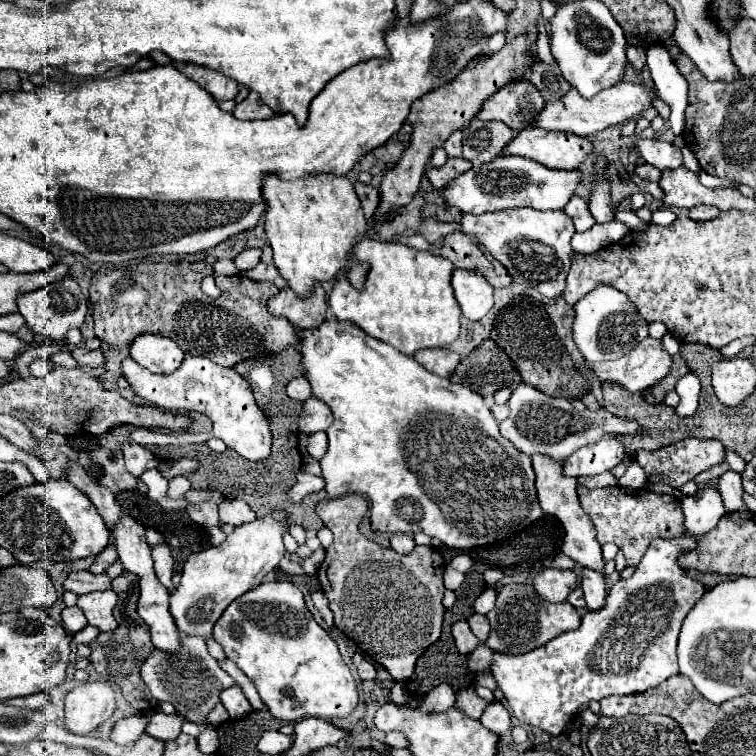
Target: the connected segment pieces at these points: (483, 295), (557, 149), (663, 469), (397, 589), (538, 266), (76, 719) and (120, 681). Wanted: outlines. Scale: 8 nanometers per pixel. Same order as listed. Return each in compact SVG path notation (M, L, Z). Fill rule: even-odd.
M453 270L455 298L467 320L481 320L493 308L493 286L473 270Z
M523 128L503 148L501 156L525 156L547 168L575 170L589 152L591 142L587 138L541 128Z
M681 440L677 444L657 448L653 452L639 450L635 454L635 460L645 470L649 482L661 482L661 484L669 484L669 486L675 486L675 488L693 480L699 472L719 464L723 458L725 458L725 448L719 440Z
M345 494L341 498L321 500L315 508L323 524L333 532L333 544L325 548L325 560L317 570L317 578L323 586L323 592L329 598L329 608L335 614L335 626L347 634L367 656L381 664L395 682L407 682L413 674L417 658L441 636L445 608L441 604L445 586L443 586L443 558L433 546L415 546L407 556L397 554L391 548L383 548L367 540L359 532L359 522L367 512L367 500L357 494Z
M511 208L511 210L499 210L499 212L487 212L487 214L463 214L461 230L473 238L477 238L479 244L487 248L511 274L513 282L531 286L539 290L547 298L559 298L565 288L565 278L571 266L569 254L571 254L571 238L575 234L573 222L563 210L535 210L535 208ZM527 244L543 244L553 250L557 256L557 262L543 262L543 258L533 258L531 248Z
M85 682L65 696L65 726L73 734L87 734L115 712L115 690L107 682Z
M123 572L119 578L113 580L111 588L117 592L119 596L119 602L115 606L115 618L119 622L117 630L111 630L111 632L103 632L99 634L91 644L91 656L89 656L89 662L93 664L93 668L111 684L119 686L125 700L129 704L133 704L133 708L137 710L149 710L149 708L155 708L157 702L149 696L149 690L145 688L145 684L141 682L139 678L139 664L145 660L145 656L153 650L153 644L151 644L151 638L149 638L149 628L145 624L139 624L135 620L131 620L127 614L125 614L125 608L127 608L127 602L129 602L129 596L133 594L135 590L135 582L137 578L133 574L127 574Z

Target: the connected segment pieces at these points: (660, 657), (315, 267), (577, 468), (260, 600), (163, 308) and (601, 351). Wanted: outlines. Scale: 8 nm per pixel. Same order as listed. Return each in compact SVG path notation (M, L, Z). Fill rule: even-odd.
M715 486L699 488L693 496L681 498L683 514L685 514L685 528L687 534L679 540L653 540L637 564L635 572L627 580L619 580L609 588L609 596L605 596L605 608L599 608L597 612L587 612L581 618L581 626L577 630L569 630L545 646L539 646L537 650L531 650L527 654L499 654L493 652L491 662L491 674L497 682L497 688L503 692L509 710L513 716L523 722L537 726L551 736L559 736L565 728L565 724L573 718L577 718L579 708L587 706L591 700L601 700L605 696L627 696L645 692L649 688L655 688L657 684L665 682L667 678L679 674L677 666L677 636L681 630L681 624L689 610L697 604L697 600L705 594L705 586L693 578L687 578L687 574L679 568L677 558L681 552L689 552L695 548L697 536L707 534L713 530L719 522L719 518L725 514L725 506L721 504L721 494Z
M269 174L263 180L263 196L267 202L265 210L265 234L269 238L269 244L273 248L273 260L279 268L281 276L287 280L287 284L299 294L307 296L313 290L315 282L329 282L335 280L337 272L349 264L347 256L357 244L359 238L365 238L367 234L367 220L361 212L359 198L353 190L353 182L347 176L337 174L313 174L303 176L301 180L285 182L277 174Z
M605 438L601 442L589 444L573 452L569 460L563 460L565 476L595 476L611 470L619 462L623 462L625 450L617 438Z
M263 582L263 584L259 584L257 588L245 592L245 594L239 596L237 600L233 600L233 602L225 608L225 612L221 614L221 618L217 620L217 624L215 624L215 628L213 628L213 638L223 646L227 658L233 660L233 662L245 672L245 676L257 686L261 700L269 706L269 710L271 710L271 714L273 714L275 718L281 718L281 720L303 720L305 716L317 716L317 718L347 716L347 714L353 712L353 708L355 708L355 704L357 704L355 678L353 678L351 670L345 666L345 662L343 662L343 658L341 658L341 654L339 654L337 644L335 644L335 642L331 640L331 636L313 620L311 612L309 612L307 606L305 606L305 600L303 600L301 590L299 590L295 584L291 584L291 582Z
M205 260L179 264L141 266L139 280L127 268L113 268L109 274L95 274L89 288L93 306L95 336L111 346L131 344L139 334L159 334L175 340L183 352L205 356L221 366L233 366L267 352L281 352L287 344L297 346L297 330L283 318L269 314L267 300L279 292L271 282L253 282L243 276L215 276L225 280L225 294L211 300L201 290L201 280L213 274L213 266ZM121 278L133 278L133 286L121 292L115 284Z
M597 286L593 292L583 296L575 304L575 324L573 324L573 342L585 362L607 362L625 356L631 348L635 348L641 340L649 336L647 322L641 318L637 308L629 302L629 298L611 288Z

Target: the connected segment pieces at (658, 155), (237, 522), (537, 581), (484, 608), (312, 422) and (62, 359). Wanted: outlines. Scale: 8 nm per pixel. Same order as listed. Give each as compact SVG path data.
M637 138L635 150L647 164L651 164L651 166L655 166L659 170L683 166L681 150L675 148L669 142L663 142L663 140L657 140L657 138L649 138L649 140Z
M223 500L219 504L219 520L221 522L229 522L233 526L241 526L241 524L253 522L255 520L255 514L253 514L253 510L245 502Z
M547 568L533 578L535 592L547 602L565 602L571 590L577 588L577 576L573 570Z
M485 589L474 602L474 610L476 613L486 615L490 612L496 601L497 591L494 589Z
M307 398L299 414L299 432L313 434L319 430L327 430L329 424L333 424L333 416L329 408L317 398Z
M57 352L51 356L51 362L57 364L57 366L63 366L63 368L75 368L77 362L73 360L73 356L69 352Z

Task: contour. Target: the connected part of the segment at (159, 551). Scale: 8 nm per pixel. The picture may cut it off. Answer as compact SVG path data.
M165 542L151 546L151 556L153 556L153 562L155 562L157 578L167 586L167 590L173 590L173 584L171 584L171 576L173 576L173 556L171 556L169 546Z

